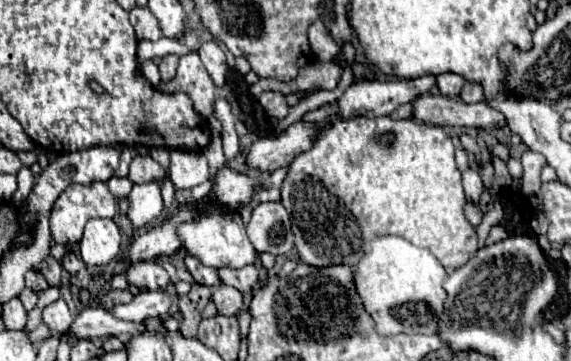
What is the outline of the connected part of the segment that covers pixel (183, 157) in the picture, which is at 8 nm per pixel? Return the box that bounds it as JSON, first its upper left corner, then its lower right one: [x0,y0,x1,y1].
[170,152,210,190]

